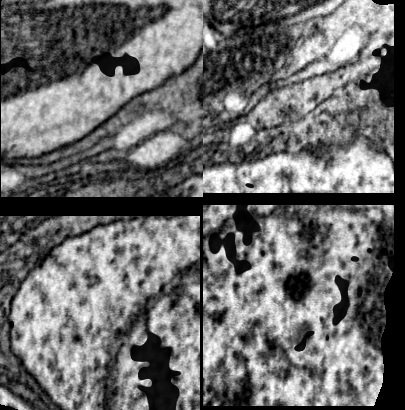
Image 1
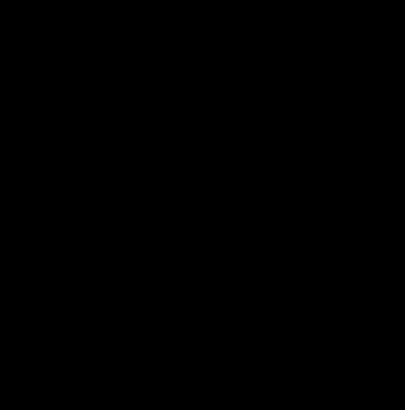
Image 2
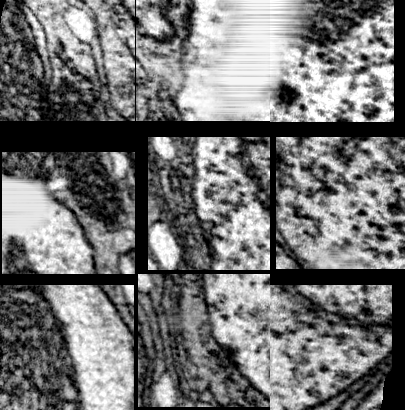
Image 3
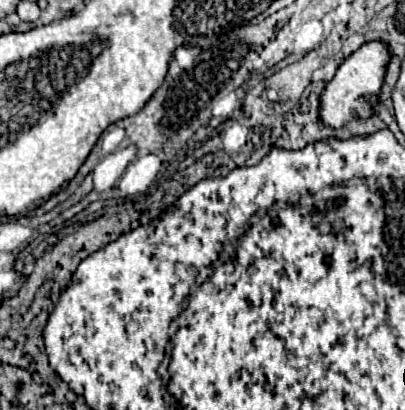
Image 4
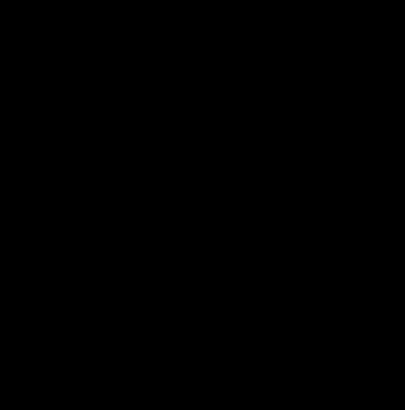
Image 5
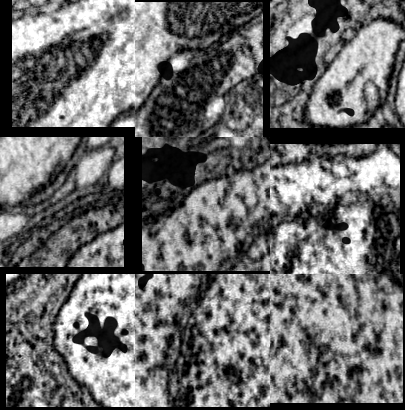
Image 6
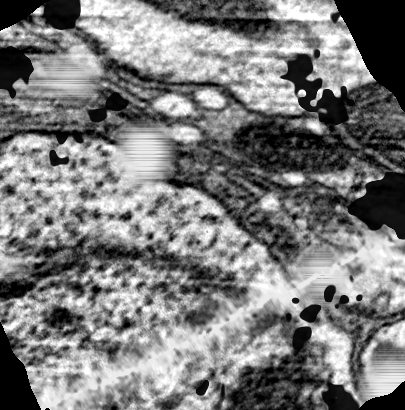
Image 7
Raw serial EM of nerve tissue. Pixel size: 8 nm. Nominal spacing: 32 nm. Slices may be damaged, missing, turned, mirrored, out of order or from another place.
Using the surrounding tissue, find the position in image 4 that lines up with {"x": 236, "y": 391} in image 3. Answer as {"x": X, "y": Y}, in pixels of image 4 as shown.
{"x": 37, "y": 303}

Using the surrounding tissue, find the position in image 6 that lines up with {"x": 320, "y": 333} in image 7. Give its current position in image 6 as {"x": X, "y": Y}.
{"x": 366, "y": 177}

